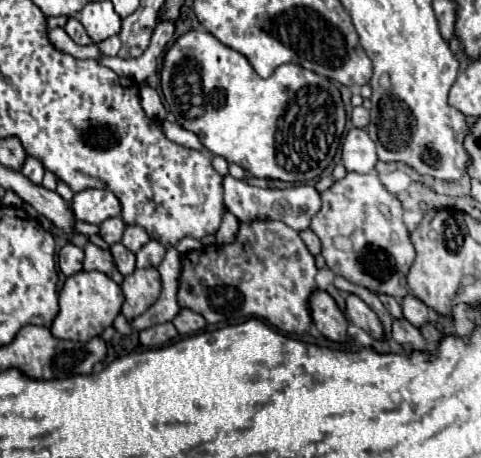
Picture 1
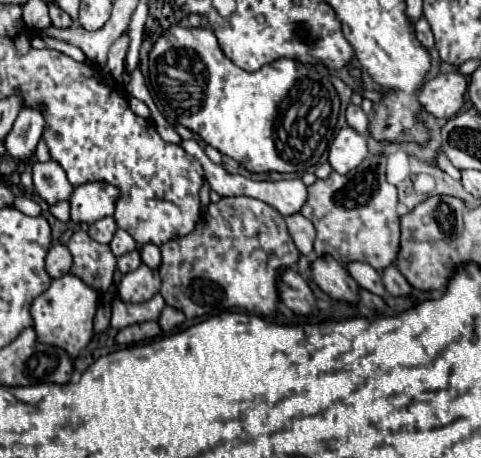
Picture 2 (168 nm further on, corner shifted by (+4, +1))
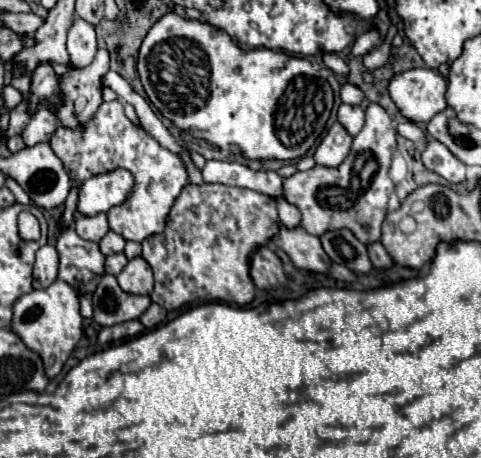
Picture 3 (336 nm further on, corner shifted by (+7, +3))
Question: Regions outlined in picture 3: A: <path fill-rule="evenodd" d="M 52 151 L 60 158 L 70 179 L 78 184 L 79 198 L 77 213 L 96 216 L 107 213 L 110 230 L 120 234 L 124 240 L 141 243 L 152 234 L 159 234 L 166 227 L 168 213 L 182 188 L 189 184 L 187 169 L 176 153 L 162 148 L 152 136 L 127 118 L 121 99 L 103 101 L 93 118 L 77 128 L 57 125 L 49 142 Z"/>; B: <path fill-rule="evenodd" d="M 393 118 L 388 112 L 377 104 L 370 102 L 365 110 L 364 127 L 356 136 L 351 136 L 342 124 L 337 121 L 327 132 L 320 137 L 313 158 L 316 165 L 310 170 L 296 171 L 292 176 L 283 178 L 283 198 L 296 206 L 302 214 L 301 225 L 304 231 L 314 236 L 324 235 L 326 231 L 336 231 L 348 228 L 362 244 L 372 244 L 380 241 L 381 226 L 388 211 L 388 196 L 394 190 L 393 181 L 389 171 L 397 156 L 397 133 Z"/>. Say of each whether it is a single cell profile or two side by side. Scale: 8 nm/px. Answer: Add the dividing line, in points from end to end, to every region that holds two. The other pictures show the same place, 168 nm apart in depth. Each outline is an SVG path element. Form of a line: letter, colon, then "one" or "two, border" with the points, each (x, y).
A: two, border (77, 183), (93, 174), (116, 167), (127, 169), (134, 178), (132, 191), (107, 213)
B: two, border (353, 137), (349, 151), (341, 163), (334, 166), (316, 165)

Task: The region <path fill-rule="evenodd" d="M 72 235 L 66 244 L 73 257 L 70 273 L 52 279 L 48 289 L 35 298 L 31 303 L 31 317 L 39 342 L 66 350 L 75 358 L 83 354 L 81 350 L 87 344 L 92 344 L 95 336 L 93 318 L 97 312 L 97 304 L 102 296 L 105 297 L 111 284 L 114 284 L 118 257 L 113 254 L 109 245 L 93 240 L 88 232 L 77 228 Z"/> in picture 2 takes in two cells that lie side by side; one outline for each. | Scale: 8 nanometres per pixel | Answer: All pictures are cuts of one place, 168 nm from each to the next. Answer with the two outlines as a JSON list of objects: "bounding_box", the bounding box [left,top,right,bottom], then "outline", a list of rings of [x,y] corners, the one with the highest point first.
[{"bounding_box":[66,228,118,297],"outline":[[[77,228],[72,235],[66,244],[73,257],[70,274],[75,274],[105,297],[111,284],[114,284],[118,257],[109,245],[93,240],[88,232]]]},{"bounding_box":[31,273,101,358],"outline":[[[67,273],[61,278],[52,279],[48,289],[31,303],[31,317],[37,340],[66,350],[74,358],[83,354],[81,350],[87,344],[91,346],[95,336],[93,318],[101,298],[98,290],[91,289],[91,286],[75,274]]]}]

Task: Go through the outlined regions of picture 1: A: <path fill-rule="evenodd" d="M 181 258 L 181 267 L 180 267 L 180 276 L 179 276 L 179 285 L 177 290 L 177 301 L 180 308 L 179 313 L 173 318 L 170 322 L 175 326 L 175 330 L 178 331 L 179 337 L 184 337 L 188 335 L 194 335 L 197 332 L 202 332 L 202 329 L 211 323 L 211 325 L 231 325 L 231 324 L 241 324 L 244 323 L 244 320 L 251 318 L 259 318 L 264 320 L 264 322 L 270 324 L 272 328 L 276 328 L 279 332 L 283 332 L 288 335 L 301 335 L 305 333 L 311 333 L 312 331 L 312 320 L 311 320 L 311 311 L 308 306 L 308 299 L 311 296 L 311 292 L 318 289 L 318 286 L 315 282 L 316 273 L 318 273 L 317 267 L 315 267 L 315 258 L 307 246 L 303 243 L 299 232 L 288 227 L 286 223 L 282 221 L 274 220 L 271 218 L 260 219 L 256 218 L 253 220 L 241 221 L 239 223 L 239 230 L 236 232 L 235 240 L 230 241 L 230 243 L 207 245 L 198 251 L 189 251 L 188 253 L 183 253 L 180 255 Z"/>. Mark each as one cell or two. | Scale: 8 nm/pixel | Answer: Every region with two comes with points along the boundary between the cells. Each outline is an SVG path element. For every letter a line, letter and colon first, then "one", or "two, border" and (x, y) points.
A: two, border (180, 308), (186, 307), (194, 310), (207, 323)

